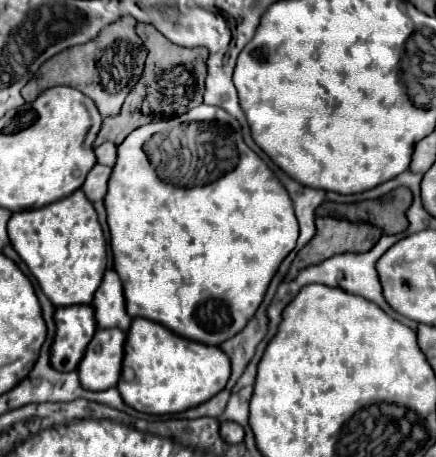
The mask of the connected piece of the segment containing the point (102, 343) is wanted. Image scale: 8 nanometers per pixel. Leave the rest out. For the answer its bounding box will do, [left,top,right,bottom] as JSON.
[77,330,123,390]

